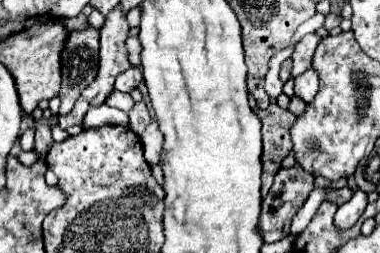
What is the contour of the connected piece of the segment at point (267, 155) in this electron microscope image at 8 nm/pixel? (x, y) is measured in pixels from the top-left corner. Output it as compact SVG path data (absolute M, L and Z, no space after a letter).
M272 103L268 109L254 109L262 121L262 199L268 193L274 175L280 169L282 159L292 151L288 127L296 121L296 115Z

